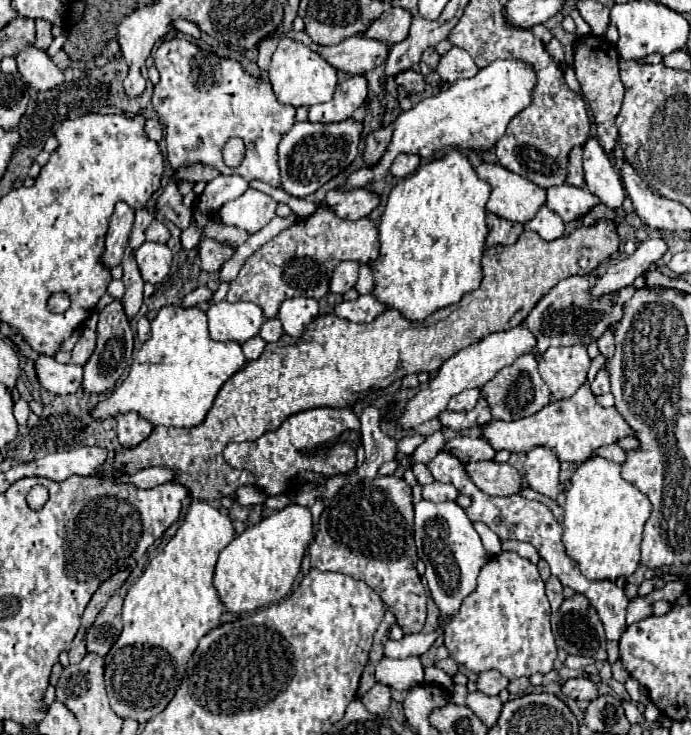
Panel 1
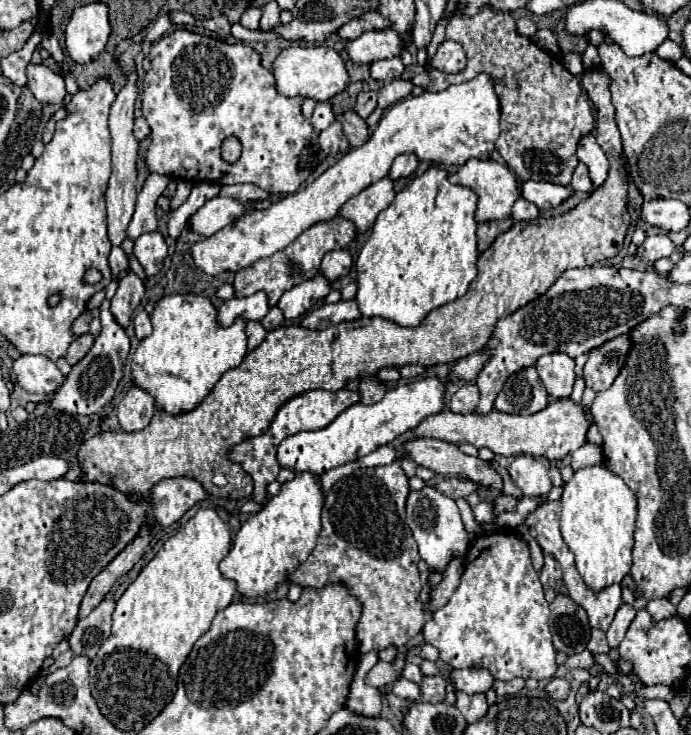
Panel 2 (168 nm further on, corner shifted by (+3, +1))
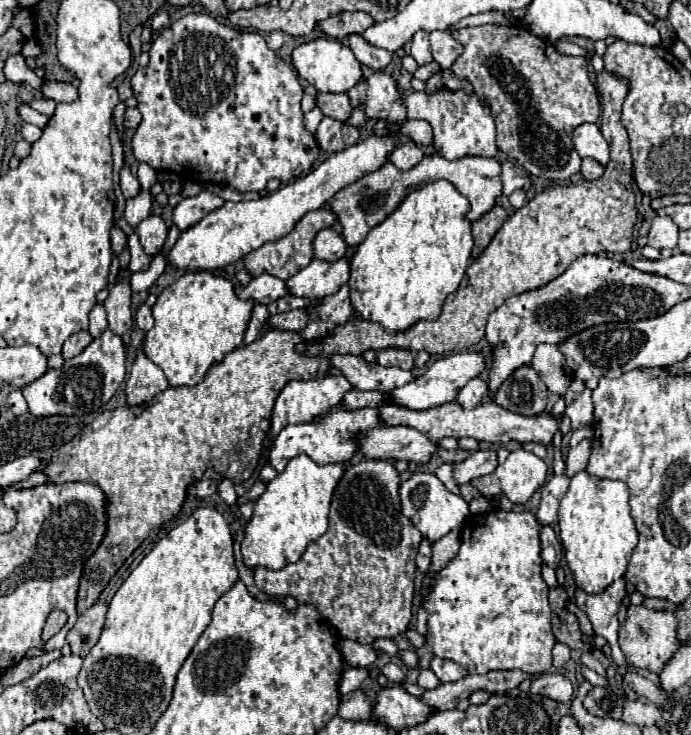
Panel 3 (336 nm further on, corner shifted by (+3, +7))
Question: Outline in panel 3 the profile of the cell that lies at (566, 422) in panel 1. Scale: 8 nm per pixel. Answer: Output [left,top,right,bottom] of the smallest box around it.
[342,389,560,447]

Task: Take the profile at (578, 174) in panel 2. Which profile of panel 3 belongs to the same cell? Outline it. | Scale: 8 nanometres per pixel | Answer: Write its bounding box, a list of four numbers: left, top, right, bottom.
[580,159,604,181]

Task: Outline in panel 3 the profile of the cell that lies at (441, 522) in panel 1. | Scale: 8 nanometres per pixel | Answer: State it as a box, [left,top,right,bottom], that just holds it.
[400,473,468,543]

